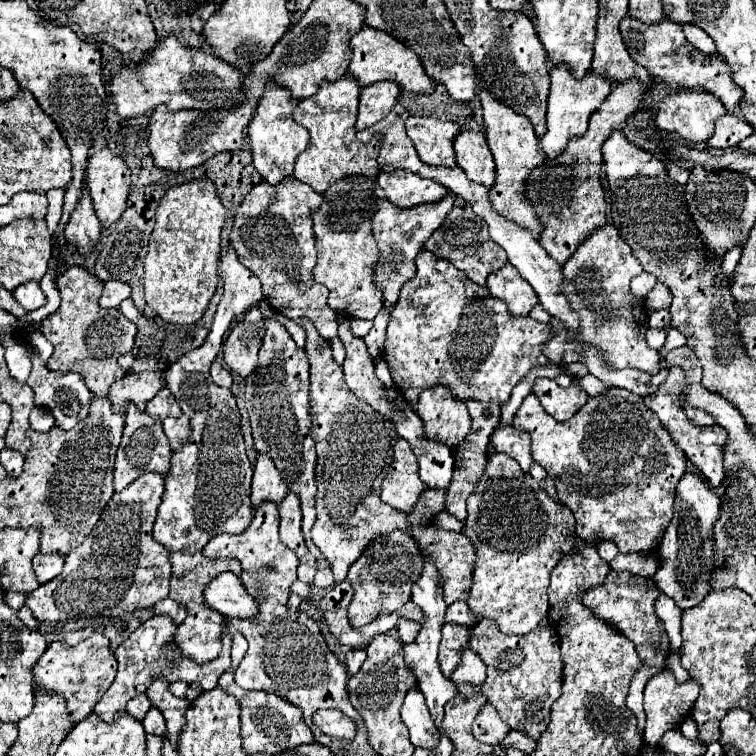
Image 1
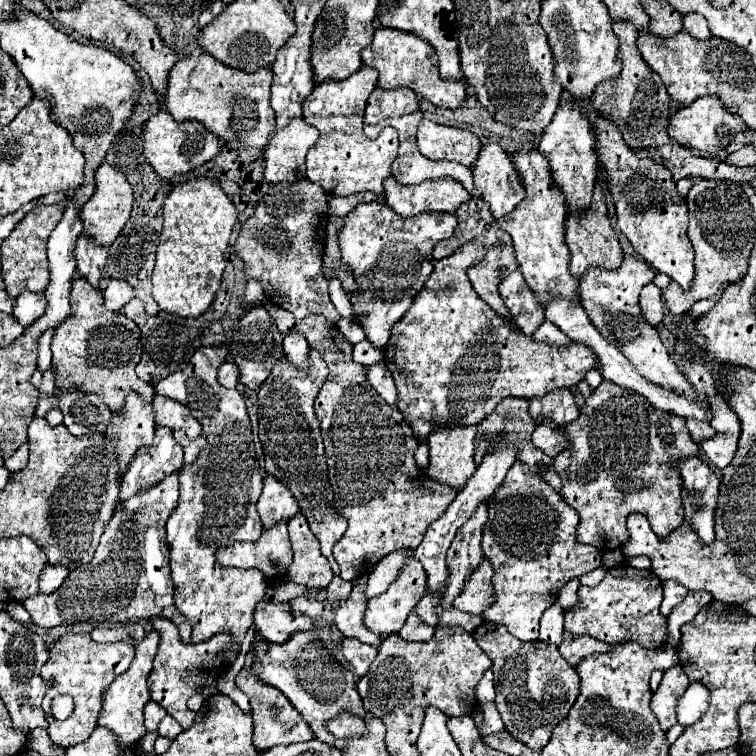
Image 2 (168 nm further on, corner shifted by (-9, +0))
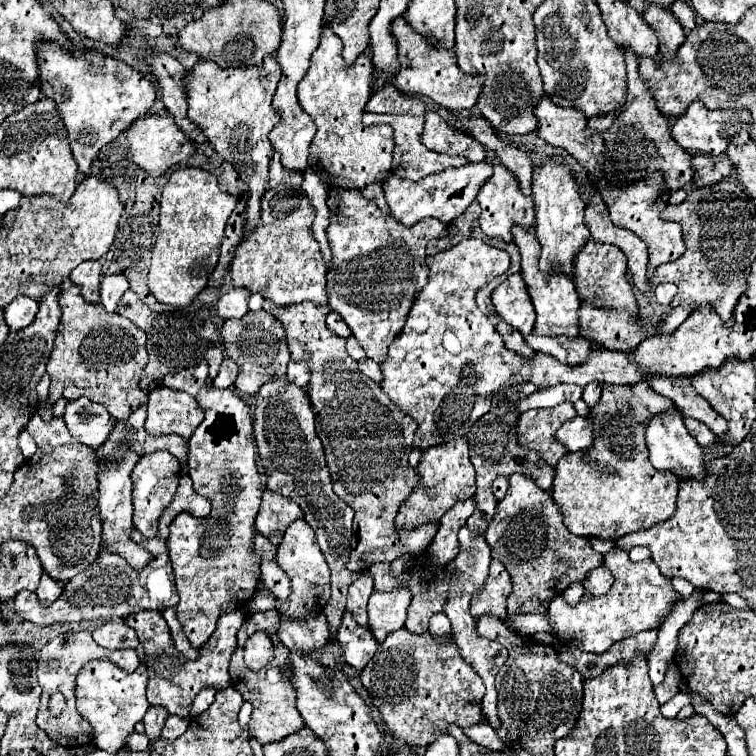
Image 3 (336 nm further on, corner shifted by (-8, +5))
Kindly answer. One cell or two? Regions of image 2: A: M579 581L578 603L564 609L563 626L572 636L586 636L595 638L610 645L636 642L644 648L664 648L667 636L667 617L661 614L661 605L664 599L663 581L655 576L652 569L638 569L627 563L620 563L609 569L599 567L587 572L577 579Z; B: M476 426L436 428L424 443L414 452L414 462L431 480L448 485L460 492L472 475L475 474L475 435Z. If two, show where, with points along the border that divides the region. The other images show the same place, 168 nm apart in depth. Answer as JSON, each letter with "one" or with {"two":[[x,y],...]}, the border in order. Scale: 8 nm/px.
{"A":{"two":[[607,569],[597,584],[591,586],[579,585]]},"B":{"two":[[426,441],[429,451],[429,463],[425,470]]}}

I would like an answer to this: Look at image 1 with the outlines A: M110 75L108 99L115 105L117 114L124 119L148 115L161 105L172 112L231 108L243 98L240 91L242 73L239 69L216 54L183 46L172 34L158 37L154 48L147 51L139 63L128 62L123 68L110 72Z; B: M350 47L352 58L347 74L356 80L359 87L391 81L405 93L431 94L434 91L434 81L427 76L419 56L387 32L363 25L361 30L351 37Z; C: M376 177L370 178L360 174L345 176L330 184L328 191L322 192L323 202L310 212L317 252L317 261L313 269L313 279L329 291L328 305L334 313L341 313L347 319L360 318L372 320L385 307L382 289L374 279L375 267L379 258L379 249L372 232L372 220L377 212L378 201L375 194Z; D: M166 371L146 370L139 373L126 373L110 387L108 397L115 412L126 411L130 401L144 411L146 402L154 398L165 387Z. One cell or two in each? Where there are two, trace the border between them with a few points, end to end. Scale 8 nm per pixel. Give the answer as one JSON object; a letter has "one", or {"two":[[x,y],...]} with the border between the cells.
{"A":"one","B":"one","C":"one","D":"one"}

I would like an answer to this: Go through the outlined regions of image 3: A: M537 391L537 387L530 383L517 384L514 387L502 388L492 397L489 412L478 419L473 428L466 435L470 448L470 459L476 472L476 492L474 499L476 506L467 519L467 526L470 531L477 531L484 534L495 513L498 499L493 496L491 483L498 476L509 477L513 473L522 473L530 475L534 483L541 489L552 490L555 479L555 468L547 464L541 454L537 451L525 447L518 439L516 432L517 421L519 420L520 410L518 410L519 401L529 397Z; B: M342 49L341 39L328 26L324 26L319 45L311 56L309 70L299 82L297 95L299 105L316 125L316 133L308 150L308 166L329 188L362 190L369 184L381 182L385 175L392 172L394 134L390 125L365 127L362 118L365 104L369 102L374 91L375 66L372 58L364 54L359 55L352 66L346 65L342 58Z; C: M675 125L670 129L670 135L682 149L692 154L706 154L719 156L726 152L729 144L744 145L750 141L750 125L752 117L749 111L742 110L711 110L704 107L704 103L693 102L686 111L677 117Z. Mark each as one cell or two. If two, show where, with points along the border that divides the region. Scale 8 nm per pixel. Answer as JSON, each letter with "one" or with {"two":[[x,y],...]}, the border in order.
{"A":"one","B":"one","C":"one"}

